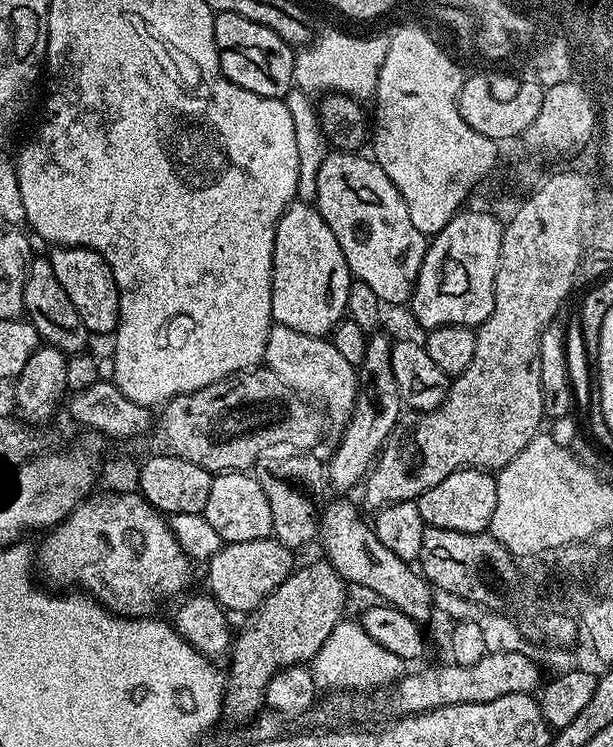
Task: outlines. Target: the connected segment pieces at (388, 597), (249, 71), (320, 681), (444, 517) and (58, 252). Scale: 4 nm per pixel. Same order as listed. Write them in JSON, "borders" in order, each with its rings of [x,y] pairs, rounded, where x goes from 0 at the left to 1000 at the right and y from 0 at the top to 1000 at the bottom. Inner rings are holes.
{"borders":[[[[548,667],[555,669],[542,669],[535,676],[527,676],[525,684],[519,691],[519,723],[529,727],[527,743],[537,755],[545,758],[545,763],[560,772],[560,775],[574,784],[589,782],[594,787],[602,787],[625,807],[648,814],[656,822],[662,822],[672,830],[680,833],[693,833],[705,825],[705,797],[706,788],[701,786],[690,770],[667,751],[649,747],[649,742],[623,731],[623,726],[617,726],[617,715],[612,705],[605,700],[600,701],[587,692],[587,685],[577,676],[568,671],[568,667]]],[[[356,16],[349,20],[349,56],[359,68],[359,91],[375,110],[395,115],[395,120],[408,120],[408,126],[421,126],[434,131],[463,131],[480,118],[480,88],[483,76],[478,60],[467,58],[447,40],[427,35],[421,29],[408,29],[408,24],[395,24],[395,19]]],[[[556,833],[545,838],[538,854],[525,859],[525,870],[519,870],[506,886],[506,898],[515,909],[517,922],[573,924],[581,929],[594,929],[607,924],[600,921],[620,921],[633,914],[638,917],[654,904],[656,885],[636,870],[617,865],[617,859],[610,859],[610,854],[604,854],[604,849],[597,849],[586,834],[568,834]]],[[[755,627],[734,635],[734,640],[721,640],[715,651],[697,653],[679,669],[679,676],[693,703],[749,712],[796,712],[806,677],[812,677],[808,636],[786,627]]],[[[91,329],[83,333],[85,339],[77,344],[82,356],[88,356],[88,367],[95,371],[95,379],[101,388],[121,408],[127,426],[142,436],[145,446],[163,450],[188,446],[189,432],[196,428],[196,395],[192,383],[186,378],[186,367],[179,356],[160,340],[145,332],[113,332]]]]}

